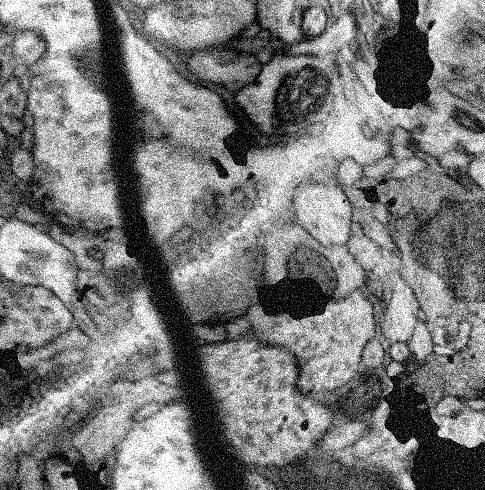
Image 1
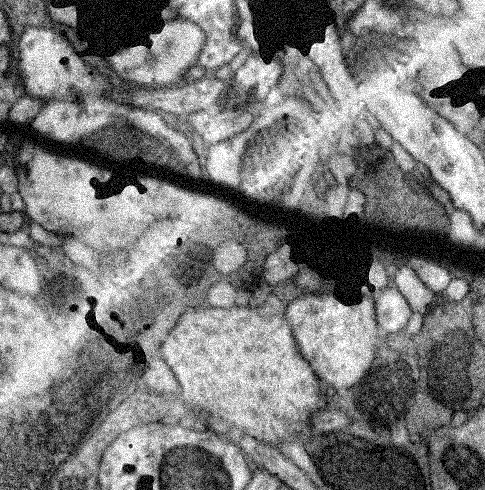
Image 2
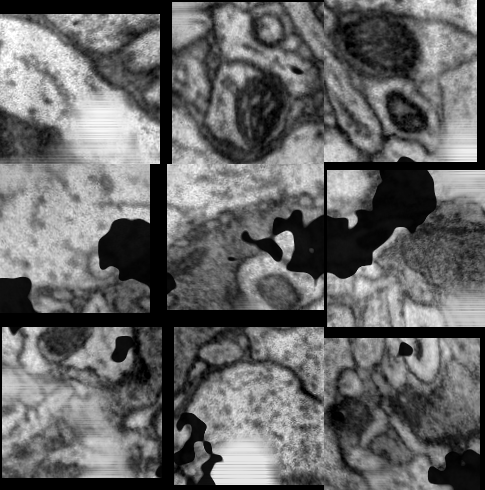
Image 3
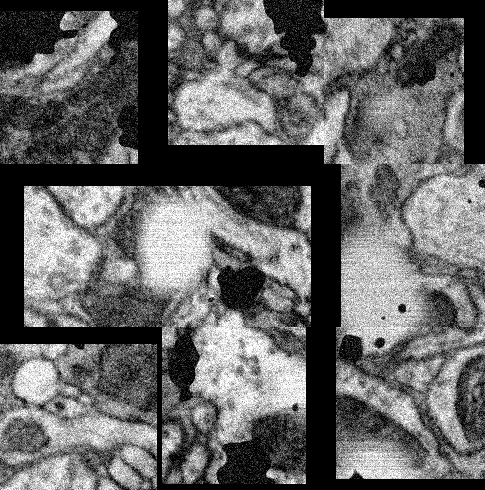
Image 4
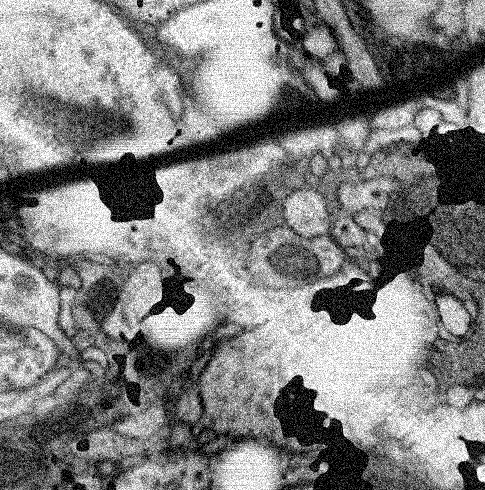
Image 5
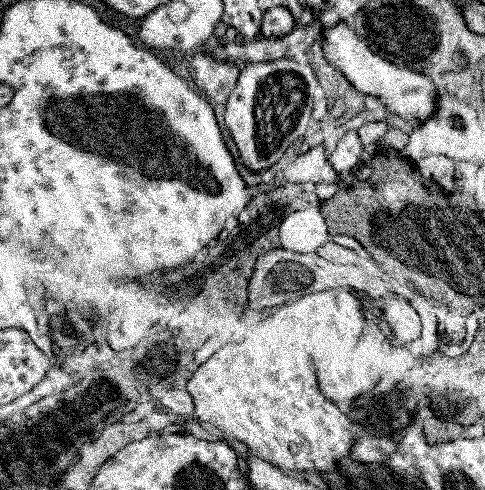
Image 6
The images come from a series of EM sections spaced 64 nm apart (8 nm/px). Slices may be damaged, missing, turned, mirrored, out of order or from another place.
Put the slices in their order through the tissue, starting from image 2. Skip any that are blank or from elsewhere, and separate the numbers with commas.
2, 4, 6, 1, 5, 3

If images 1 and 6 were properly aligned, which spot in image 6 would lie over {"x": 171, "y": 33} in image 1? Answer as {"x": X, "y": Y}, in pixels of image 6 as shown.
{"x": 172, "y": 35}

